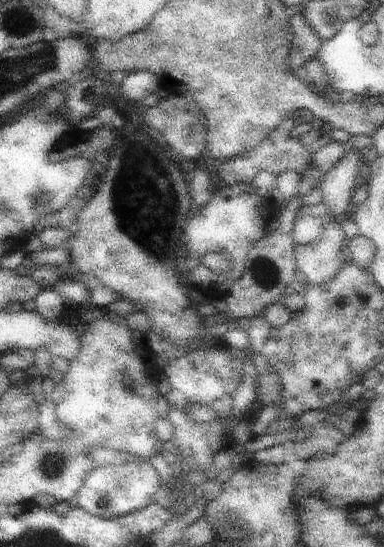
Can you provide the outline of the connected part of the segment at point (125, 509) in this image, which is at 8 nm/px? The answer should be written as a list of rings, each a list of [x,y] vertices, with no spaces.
[[[138,460],[138,462],[126,462],[118,466],[96,466],[86,476],[82,488],[76,492],[74,506],[82,508],[92,516],[112,520],[150,506],[152,502],[156,502],[158,490],[160,490],[160,478],[148,462]]]

